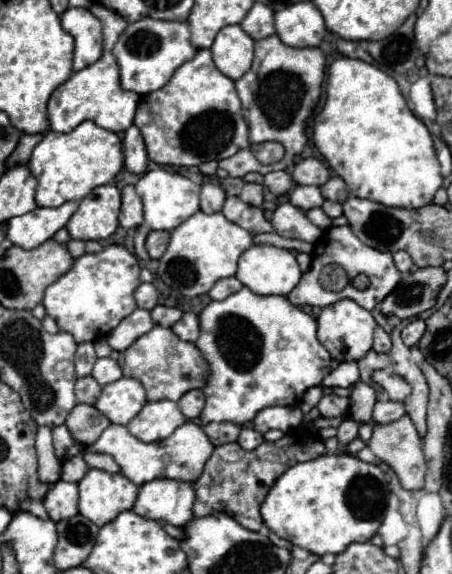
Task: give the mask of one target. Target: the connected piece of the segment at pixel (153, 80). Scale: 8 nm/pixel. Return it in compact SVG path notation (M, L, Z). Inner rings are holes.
M151 17L127 25L127 29L121 33L119 41L113 47L113 55L117 57L117 65L119 65L121 87L139 95L153 93L163 85L167 85L169 79L175 75L177 67L193 59L195 53L197 49L189 41L187 23L157 21Z

